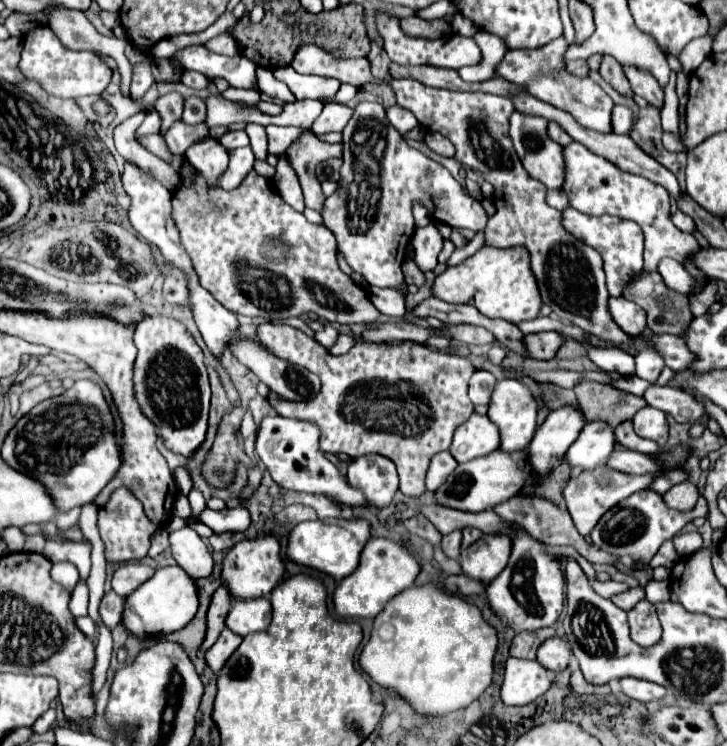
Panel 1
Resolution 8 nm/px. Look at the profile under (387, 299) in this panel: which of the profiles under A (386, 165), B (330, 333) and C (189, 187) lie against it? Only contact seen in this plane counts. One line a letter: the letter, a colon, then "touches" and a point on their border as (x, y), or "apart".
A: touches (390, 288)
B: apart
C: touches (372, 304)

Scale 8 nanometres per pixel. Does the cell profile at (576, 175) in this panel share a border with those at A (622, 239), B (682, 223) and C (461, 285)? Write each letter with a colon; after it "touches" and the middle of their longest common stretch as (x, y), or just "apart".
A: touches (620, 218)
B: touches (677, 227)
C: apart

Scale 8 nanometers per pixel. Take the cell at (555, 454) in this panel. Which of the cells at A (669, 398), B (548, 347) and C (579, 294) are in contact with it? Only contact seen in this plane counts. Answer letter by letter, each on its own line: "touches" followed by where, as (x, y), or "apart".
A: apart
B: apart
C: apart

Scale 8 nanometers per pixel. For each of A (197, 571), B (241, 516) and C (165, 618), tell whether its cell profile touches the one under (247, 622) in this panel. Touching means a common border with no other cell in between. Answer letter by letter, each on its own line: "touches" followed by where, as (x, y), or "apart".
A: apart
B: apart
C: apart

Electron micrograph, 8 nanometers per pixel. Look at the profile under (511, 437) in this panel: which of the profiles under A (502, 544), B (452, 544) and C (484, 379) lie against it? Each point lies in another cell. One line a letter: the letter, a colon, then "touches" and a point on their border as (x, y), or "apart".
A: apart
B: apart
C: touches (491, 393)

